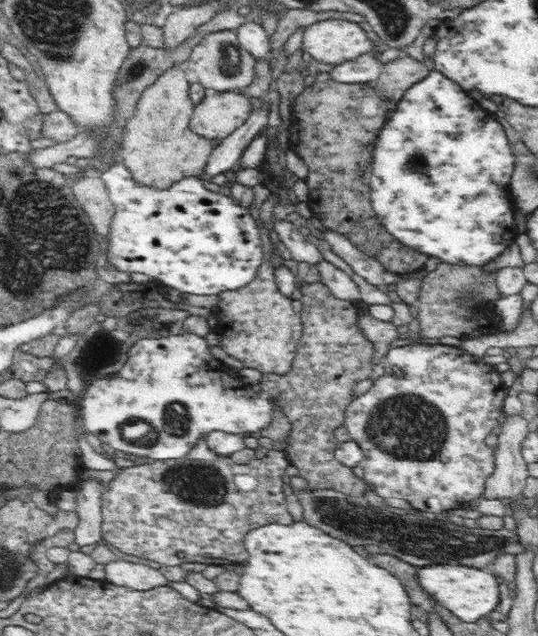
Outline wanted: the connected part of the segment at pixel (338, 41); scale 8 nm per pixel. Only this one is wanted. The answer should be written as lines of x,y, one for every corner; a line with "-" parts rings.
326,19
303,30
304,52
314,60
339,65
372,50
372,41
355,19

